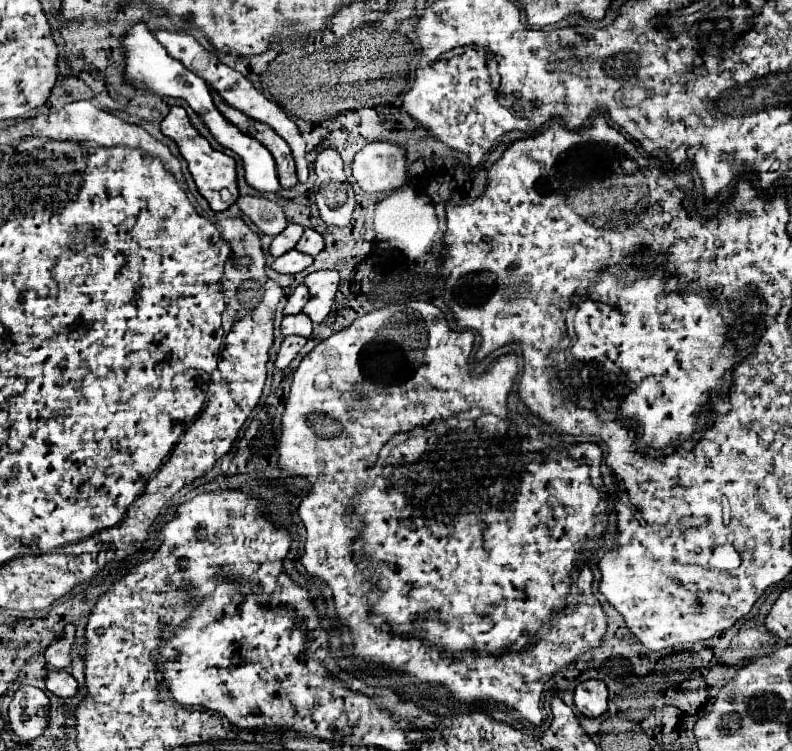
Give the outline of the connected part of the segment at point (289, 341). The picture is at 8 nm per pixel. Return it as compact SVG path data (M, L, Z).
M287 336L283 338L281 346L279 346L279 352L277 352L277 360L275 360L275 368L279 370L285 370L291 360L297 356L297 352L305 346L307 338L301 338L301 336Z

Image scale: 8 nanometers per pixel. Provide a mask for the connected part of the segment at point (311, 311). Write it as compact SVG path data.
M319 270L305 276L305 286L309 288L309 302L303 306L303 314L311 318L313 324L321 324L323 318L331 312L335 292L339 286L337 270Z

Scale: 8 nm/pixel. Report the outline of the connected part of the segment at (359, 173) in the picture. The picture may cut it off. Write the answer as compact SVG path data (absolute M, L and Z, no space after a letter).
M371 142L355 154L351 168L365 192L389 192L405 182L405 150L389 142Z

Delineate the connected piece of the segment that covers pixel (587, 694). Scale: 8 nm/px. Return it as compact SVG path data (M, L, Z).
M587 680L575 688L575 706L587 718L599 718L607 712L607 686L601 680Z

